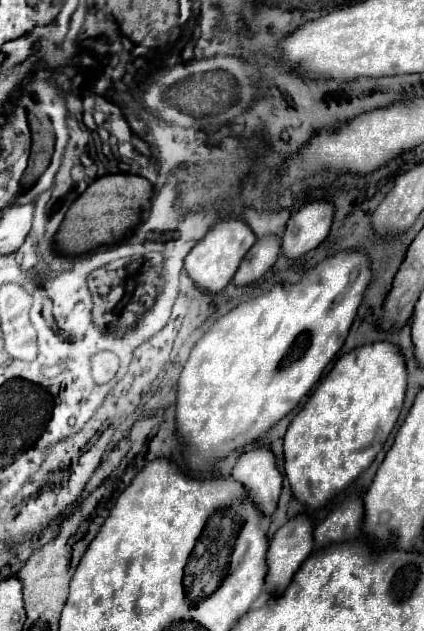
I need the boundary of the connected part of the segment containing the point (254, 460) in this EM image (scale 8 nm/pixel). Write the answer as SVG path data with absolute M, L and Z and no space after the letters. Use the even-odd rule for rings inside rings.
M246 447L238 457L232 477L250 489L250 495L264 515L272 515L282 489L282 475L276 467L276 455L270 447Z

